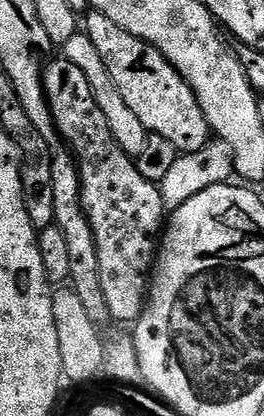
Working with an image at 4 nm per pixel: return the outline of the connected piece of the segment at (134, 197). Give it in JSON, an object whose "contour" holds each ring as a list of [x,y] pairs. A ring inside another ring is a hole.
{"contour":[[[64,58],[50,59],[45,66],[45,97],[57,127],[57,133],[71,149],[77,169],[81,175],[81,205],[85,216],[91,222],[91,230],[95,234],[95,246],[99,250],[99,270],[103,282],[103,295],[107,298],[107,310],[114,321],[121,324],[136,325],[145,311],[145,301],[149,294],[151,273],[159,247],[159,237],[167,220],[167,209],[158,185],[147,182],[143,174],[139,174],[134,157],[129,156],[115,142],[115,134],[111,134],[111,126],[107,126],[107,118],[103,110],[99,110],[99,102],[95,102],[95,94],[91,90],[91,82],[75,62]]]}

